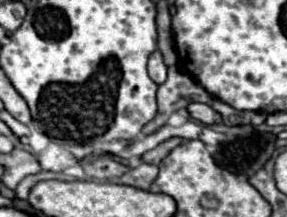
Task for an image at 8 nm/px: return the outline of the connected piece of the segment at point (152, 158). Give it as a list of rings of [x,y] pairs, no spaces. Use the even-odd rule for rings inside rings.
[[[171,138],[171,140],[167,140],[167,142],[159,144],[157,148],[145,152],[145,154],[141,156],[141,160],[147,162],[147,164],[159,164],[159,162],[161,162],[177,144],[181,144],[181,138]]]

